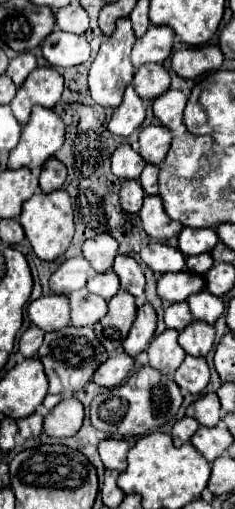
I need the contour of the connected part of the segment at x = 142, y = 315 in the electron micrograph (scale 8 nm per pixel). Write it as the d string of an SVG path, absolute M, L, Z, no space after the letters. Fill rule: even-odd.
M146 303L138 309L138 317L124 341L124 353L128 353L130 357L136 357L138 353L142 353L148 347L150 339L154 337L154 331L156 331L156 313Z

